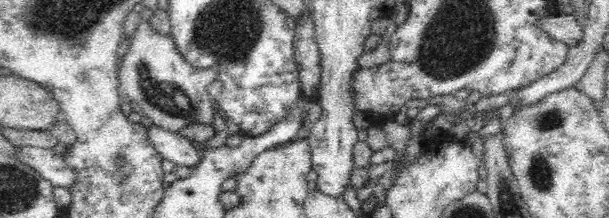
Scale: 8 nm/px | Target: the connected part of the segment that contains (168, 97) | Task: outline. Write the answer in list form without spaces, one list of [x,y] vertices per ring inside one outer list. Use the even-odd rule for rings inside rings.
[[[149,20],[140,21],[136,27],[136,33],[132,35],[130,49],[124,55],[119,66],[120,91],[130,102],[138,103],[142,111],[150,117],[152,124],[162,127],[169,132],[179,132],[188,123],[205,123],[210,125],[214,121],[215,104],[208,95],[208,86],[216,79],[216,75],[210,72],[196,72],[196,69],[178,52],[171,34],[162,35],[151,29]]]

